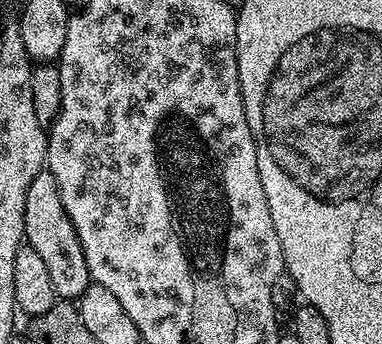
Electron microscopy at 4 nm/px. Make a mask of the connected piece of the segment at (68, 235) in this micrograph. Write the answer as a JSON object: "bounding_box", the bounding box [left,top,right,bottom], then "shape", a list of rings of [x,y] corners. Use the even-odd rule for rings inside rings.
{"bounding_box":[25,169,91,301],"shape":[[[48,169],[41,171],[39,177],[31,181],[31,189],[27,189],[25,243],[31,249],[35,249],[35,253],[39,253],[39,258],[45,262],[58,300],[76,301],[80,299],[81,294],[91,282],[87,269],[87,257],[83,257],[83,245],[79,245],[75,225],[71,225],[71,217],[67,217],[67,209],[63,209],[55,185],[55,177]]]}

